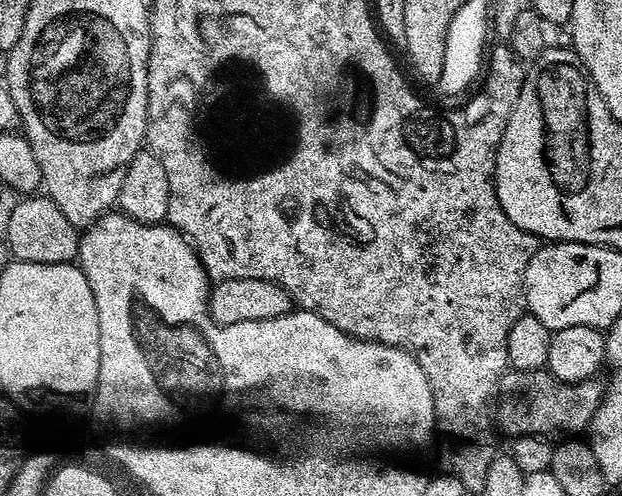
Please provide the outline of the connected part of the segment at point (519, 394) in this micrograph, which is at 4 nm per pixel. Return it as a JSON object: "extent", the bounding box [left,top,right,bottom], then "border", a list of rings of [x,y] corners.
{"extent":[496,370,604,438],"border":[[[517,370],[507,371],[502,378],[500,391],[496,396],[496,408],[498,404],[498,424],[507,432],[507,437],[515,436],[544,436],[554,438],[557,432],[562,434],[582,434],[587,431],[596,414],[596,410],[602,404],[604,384],[601,379],[585,380],[582,384],[565,384],[550,375],[549,371],[520,372]]]}

